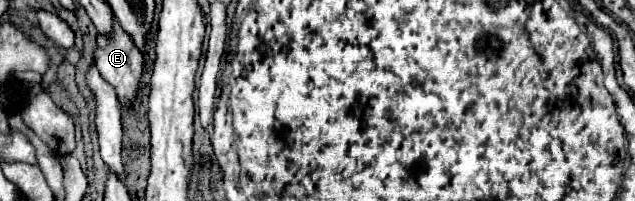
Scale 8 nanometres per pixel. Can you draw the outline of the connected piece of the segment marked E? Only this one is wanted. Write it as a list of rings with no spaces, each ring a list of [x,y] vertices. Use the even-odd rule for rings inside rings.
[[[117,20],[113,22],[111,32],[95,48],[95,66],[101,76],[115,86],[119,102],[127,106],[137,94],[143,72],[143,54]]]

